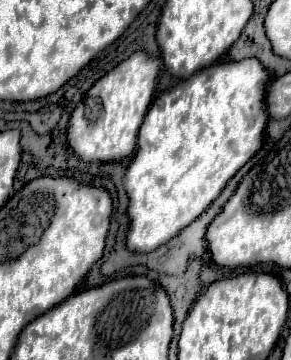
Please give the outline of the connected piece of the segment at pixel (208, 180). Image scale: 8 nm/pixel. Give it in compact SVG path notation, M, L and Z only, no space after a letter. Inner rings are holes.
M258 59L222 61L194 73L190 79L154 99L140 127L136 155L124 175L124 187L130 199L126 211L130 217L126 247L130 251L154 251L170 241L178 231L188 227L222 193L236 171L262 147L268 123L264 103L268 81L270 75Z

